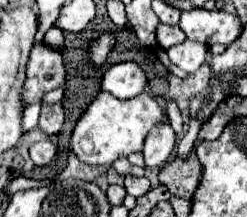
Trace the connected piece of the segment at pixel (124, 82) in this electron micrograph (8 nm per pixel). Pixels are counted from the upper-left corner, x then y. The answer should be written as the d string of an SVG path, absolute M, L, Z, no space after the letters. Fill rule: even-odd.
M136 63L112 65L102 77L102 91L112 93L118 99L130 99L144 91L146 75Z

